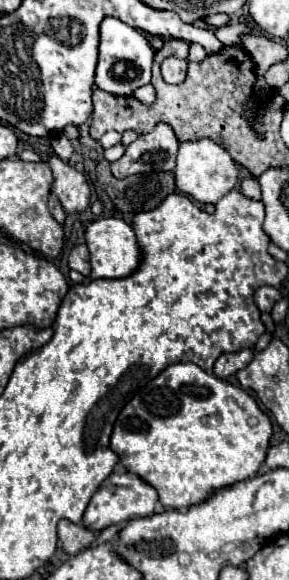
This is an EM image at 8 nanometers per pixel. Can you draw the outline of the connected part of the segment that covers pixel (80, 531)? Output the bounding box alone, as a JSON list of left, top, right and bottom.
[58,521,96,555]

